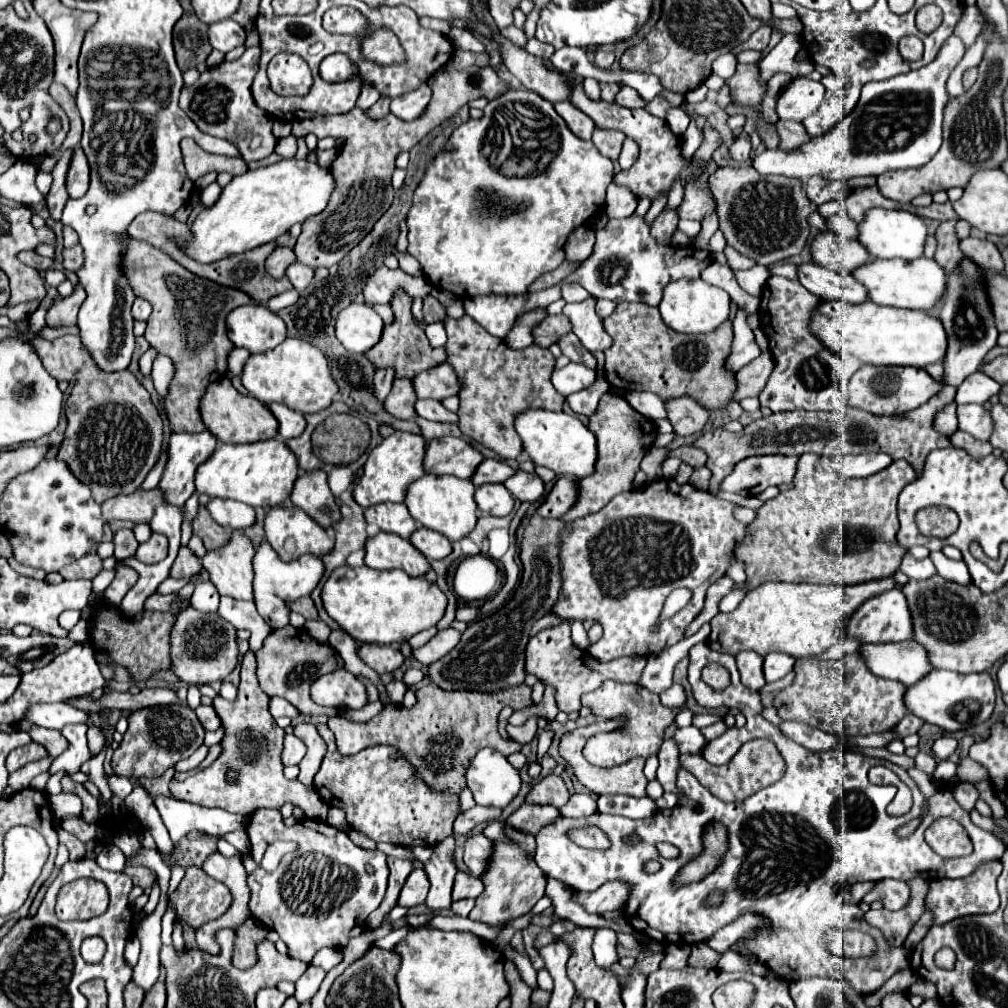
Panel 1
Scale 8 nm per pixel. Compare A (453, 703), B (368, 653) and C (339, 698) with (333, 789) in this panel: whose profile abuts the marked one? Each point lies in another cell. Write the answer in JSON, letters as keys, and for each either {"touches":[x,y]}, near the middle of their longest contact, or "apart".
{"A":{"touches":[400,756]},"B":"apart","C":"apart"}

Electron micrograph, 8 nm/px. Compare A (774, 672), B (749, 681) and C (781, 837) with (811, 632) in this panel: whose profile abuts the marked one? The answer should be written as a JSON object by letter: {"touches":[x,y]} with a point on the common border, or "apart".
{"A":{"touches":[781,652]},"B":{"touches":[751,650]},"C":{"touches":[718,650]}}

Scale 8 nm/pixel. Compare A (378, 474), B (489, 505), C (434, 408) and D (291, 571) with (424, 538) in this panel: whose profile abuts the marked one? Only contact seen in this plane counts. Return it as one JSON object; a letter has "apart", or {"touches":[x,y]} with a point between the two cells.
{"A":"apart","B":"apart","C":"apart","D":"apart"}

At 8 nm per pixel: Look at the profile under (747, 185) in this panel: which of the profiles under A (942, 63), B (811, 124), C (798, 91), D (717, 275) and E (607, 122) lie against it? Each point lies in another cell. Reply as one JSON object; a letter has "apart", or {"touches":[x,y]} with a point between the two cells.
{"A":{"touches":[774,174]},"B":"apart","C":"apart","D":"apart","E":{"touches":[711,190]}}

